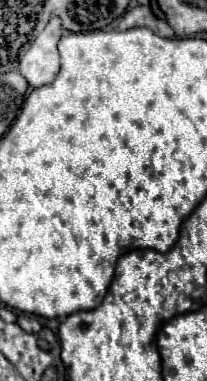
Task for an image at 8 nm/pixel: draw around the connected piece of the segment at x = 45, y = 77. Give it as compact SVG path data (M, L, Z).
M52 18L48 26L38 34L30 50L20 58L18 72L32 88L50 84L58 74L58 50L56 44L62 38L62 26L58 18Z

